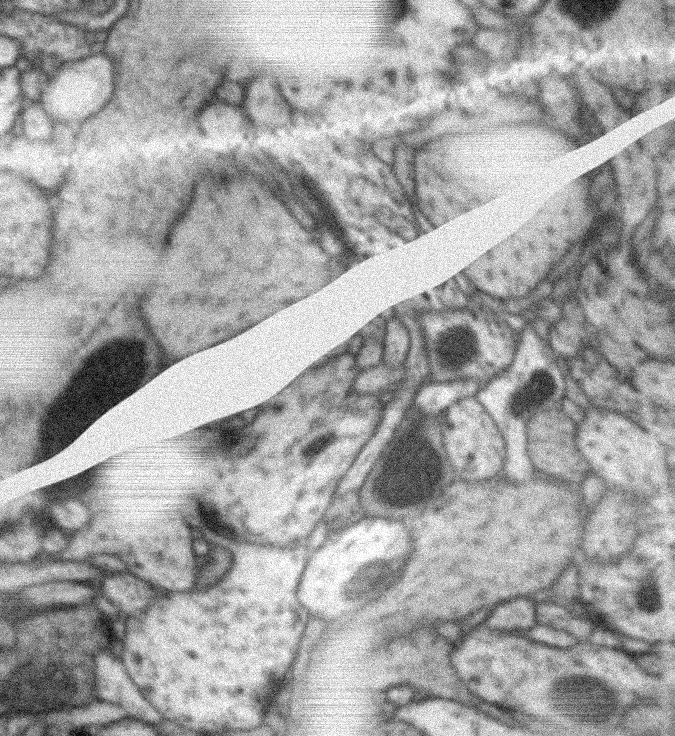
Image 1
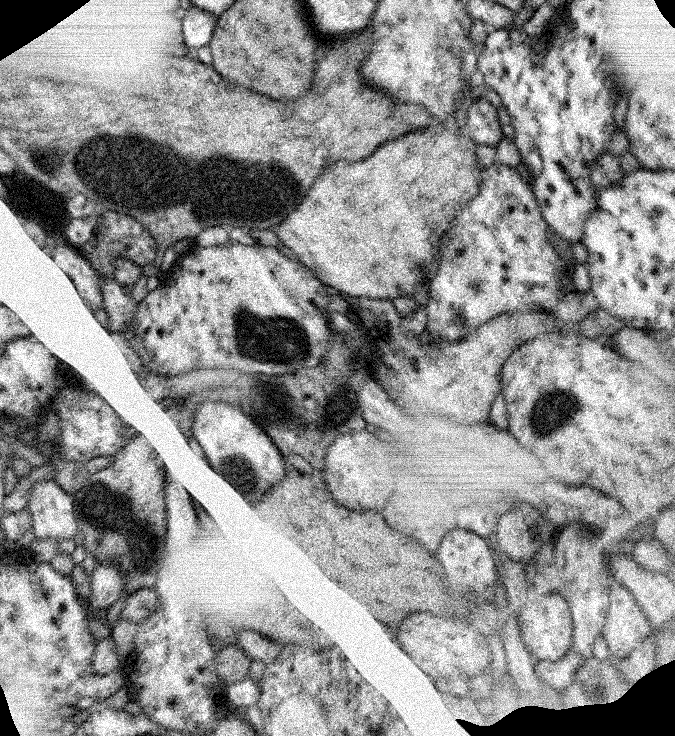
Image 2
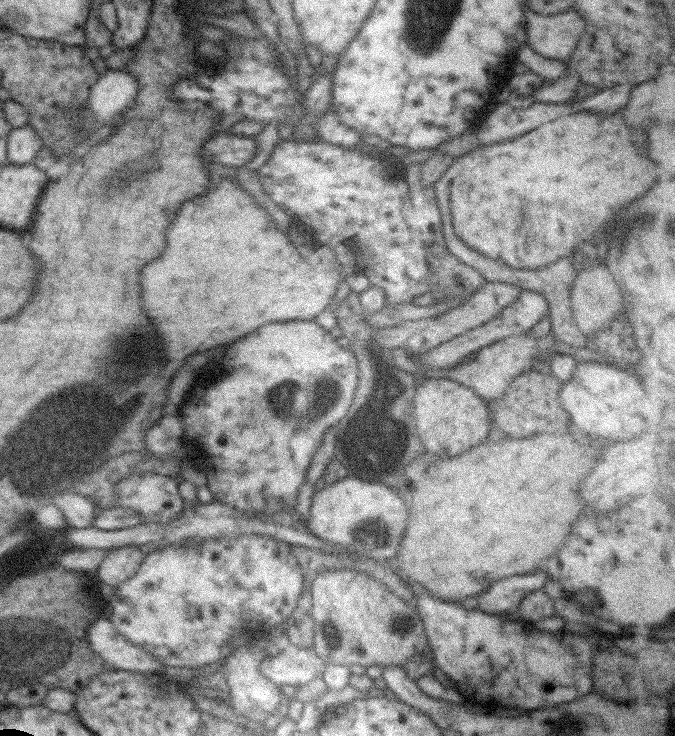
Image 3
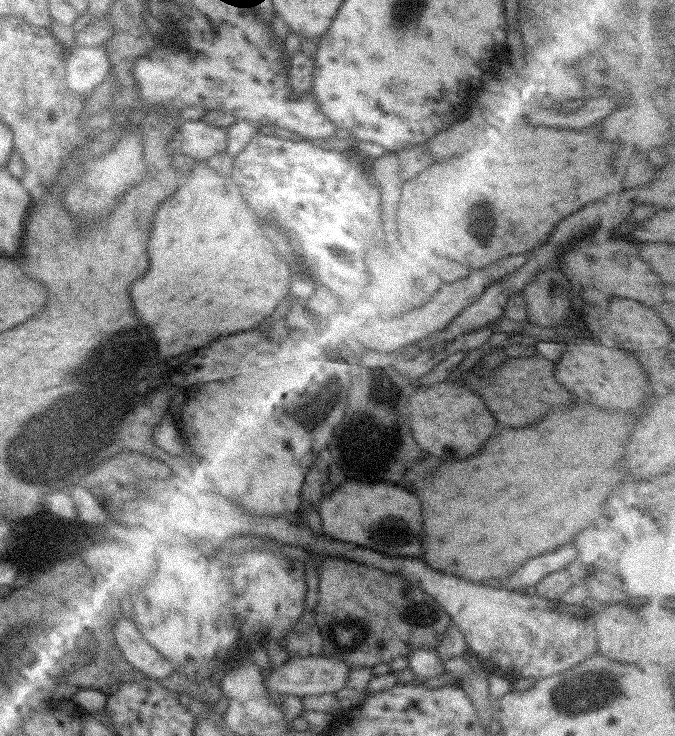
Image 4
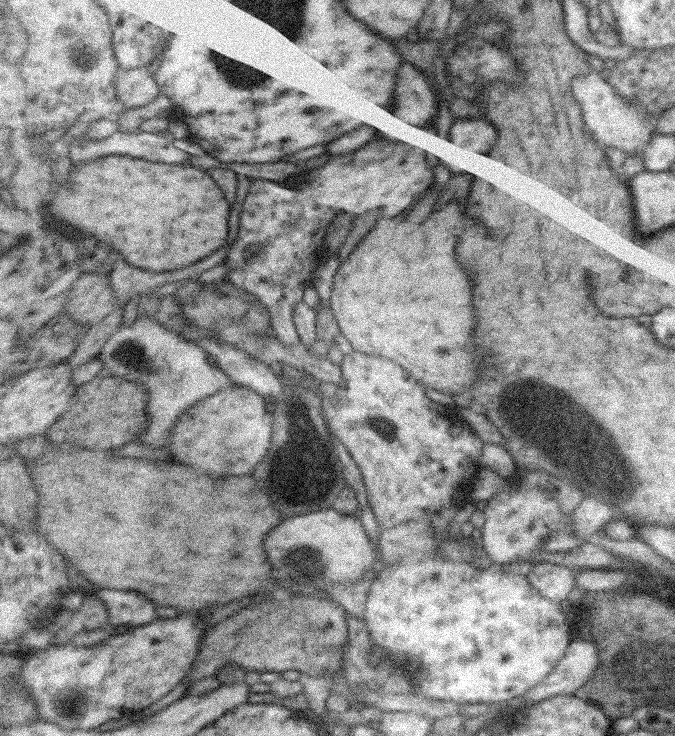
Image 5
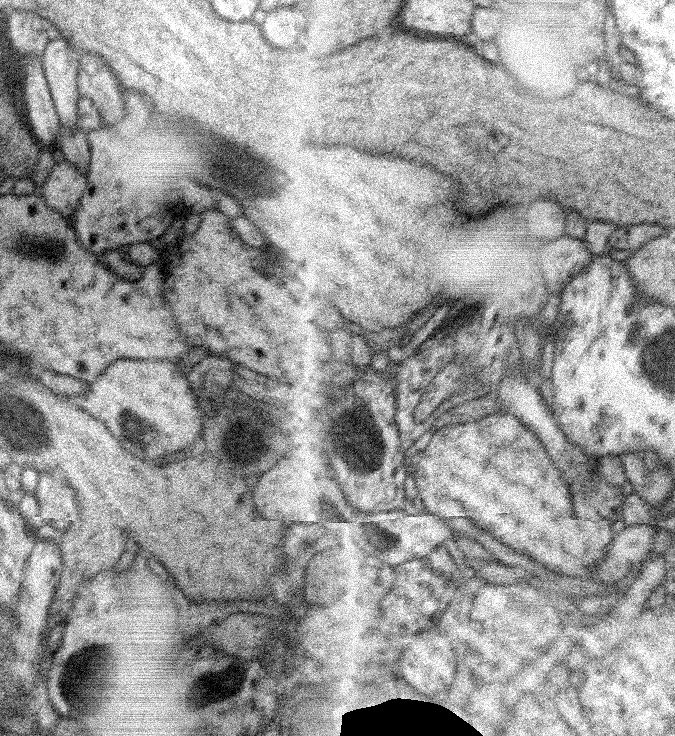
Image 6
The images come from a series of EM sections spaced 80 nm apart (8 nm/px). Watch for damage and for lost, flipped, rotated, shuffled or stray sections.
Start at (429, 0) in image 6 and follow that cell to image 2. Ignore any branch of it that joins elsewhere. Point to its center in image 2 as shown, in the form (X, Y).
(342, 3)

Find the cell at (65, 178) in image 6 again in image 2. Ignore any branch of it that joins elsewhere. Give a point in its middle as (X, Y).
(4, 324)

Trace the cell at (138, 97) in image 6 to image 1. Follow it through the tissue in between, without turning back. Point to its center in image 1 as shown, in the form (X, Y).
(70, 514)

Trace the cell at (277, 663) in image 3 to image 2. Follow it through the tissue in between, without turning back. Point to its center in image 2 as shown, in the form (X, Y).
(52, 512)

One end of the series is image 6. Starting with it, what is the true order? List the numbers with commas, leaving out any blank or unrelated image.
6, 1, 5, 3, 4, 2

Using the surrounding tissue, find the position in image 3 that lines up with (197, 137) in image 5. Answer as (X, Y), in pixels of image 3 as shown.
(483, 105)

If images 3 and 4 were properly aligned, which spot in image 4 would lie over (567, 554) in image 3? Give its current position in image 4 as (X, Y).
(593, 532)

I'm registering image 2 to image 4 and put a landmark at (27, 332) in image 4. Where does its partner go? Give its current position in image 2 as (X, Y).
(244, 102)

